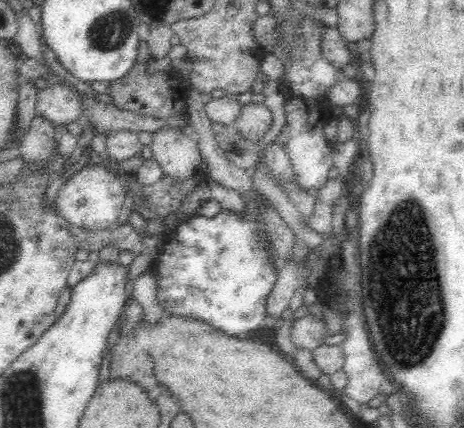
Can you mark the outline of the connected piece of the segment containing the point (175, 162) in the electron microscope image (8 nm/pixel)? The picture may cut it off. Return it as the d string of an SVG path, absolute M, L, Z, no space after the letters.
M172 126L154 132L151 150L163 174L177 182L188 180L200 171L200 149L196 138L184 127Z

